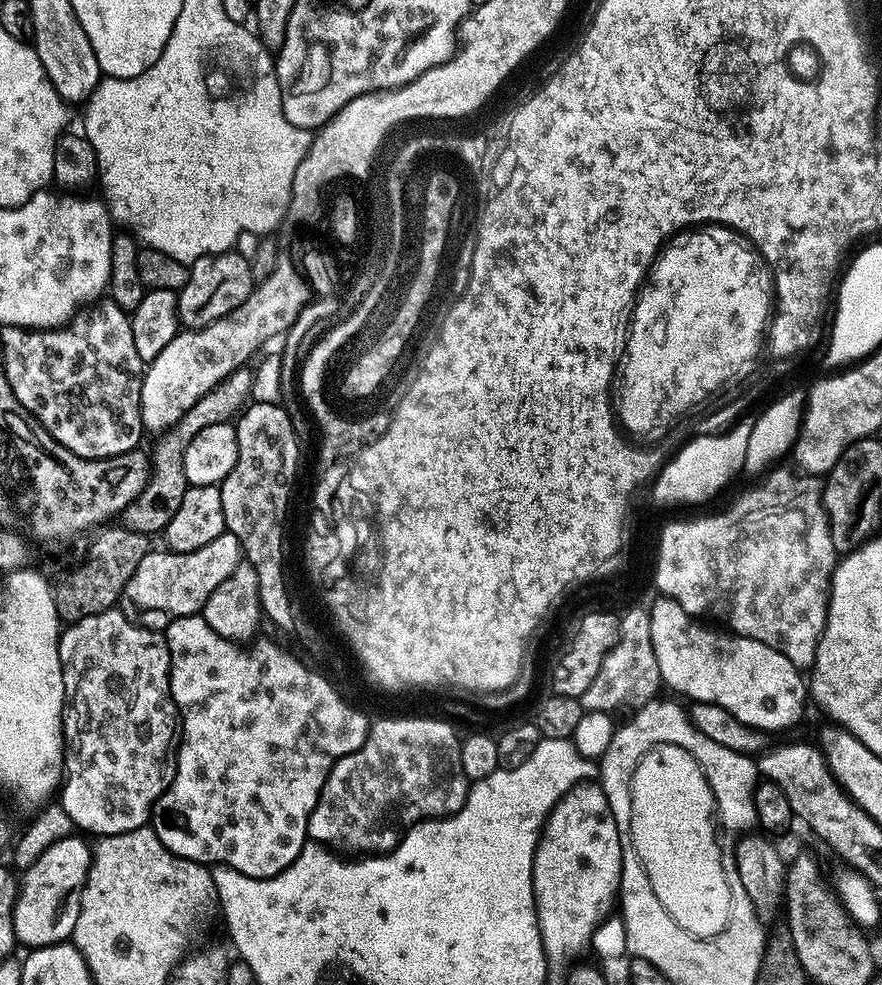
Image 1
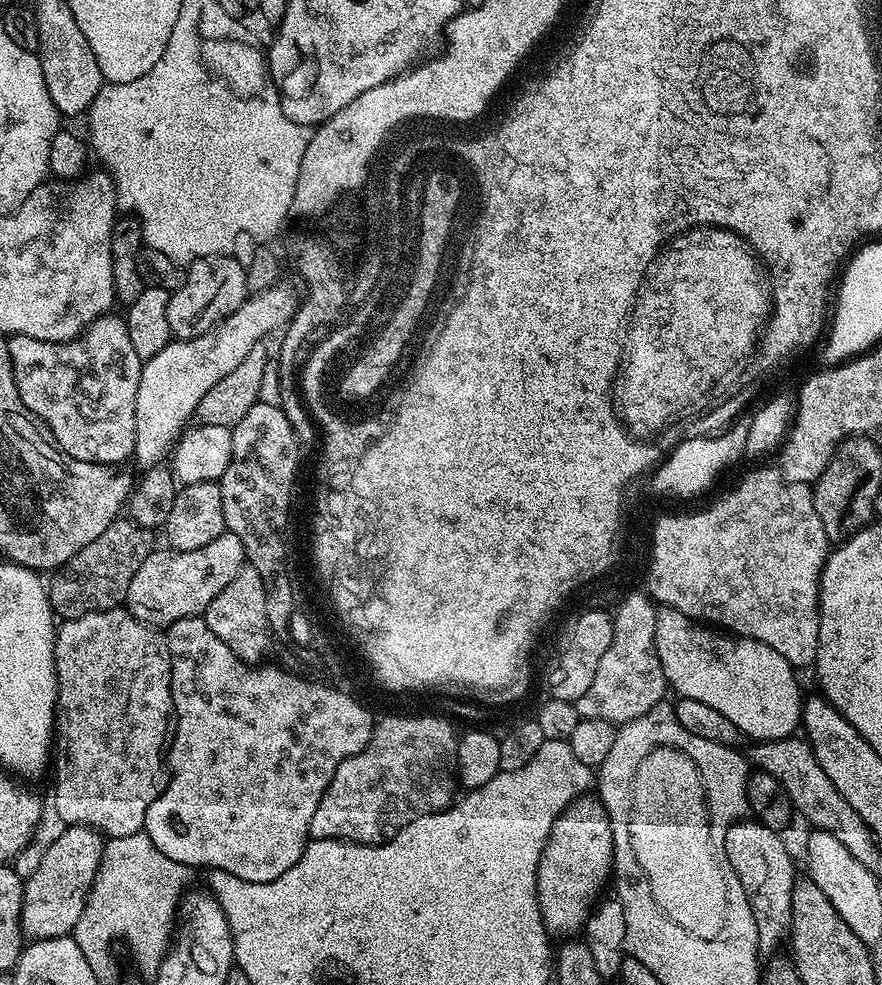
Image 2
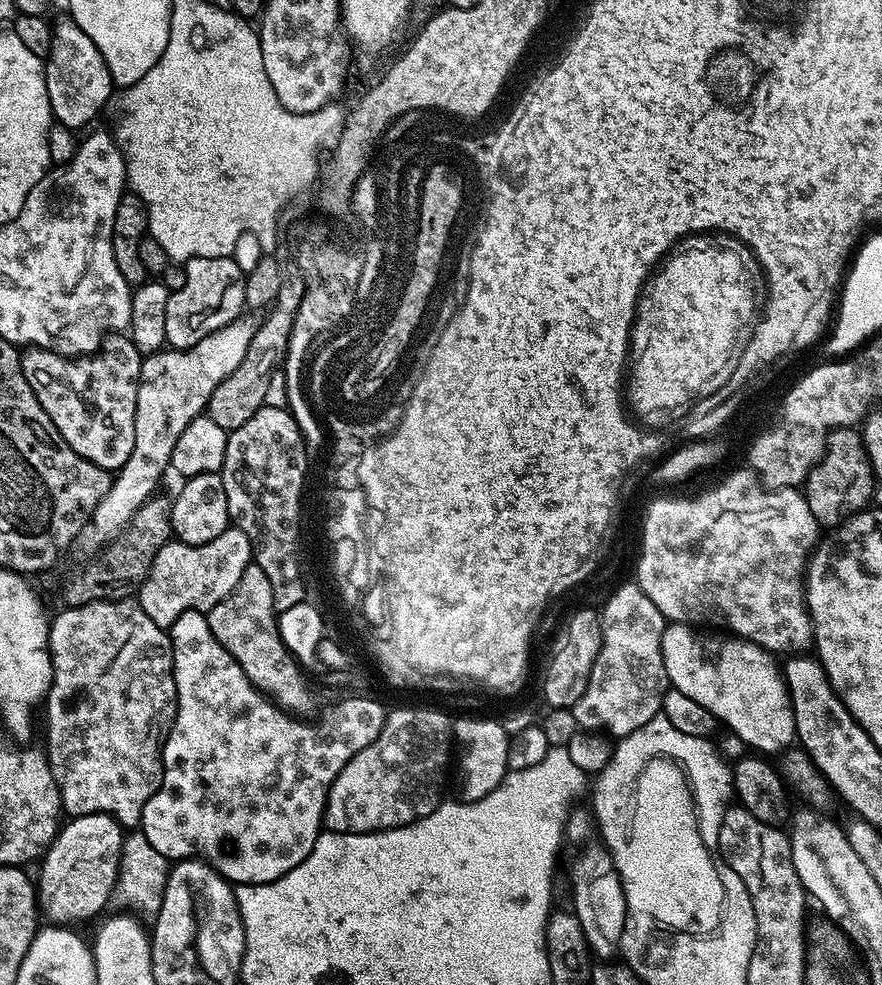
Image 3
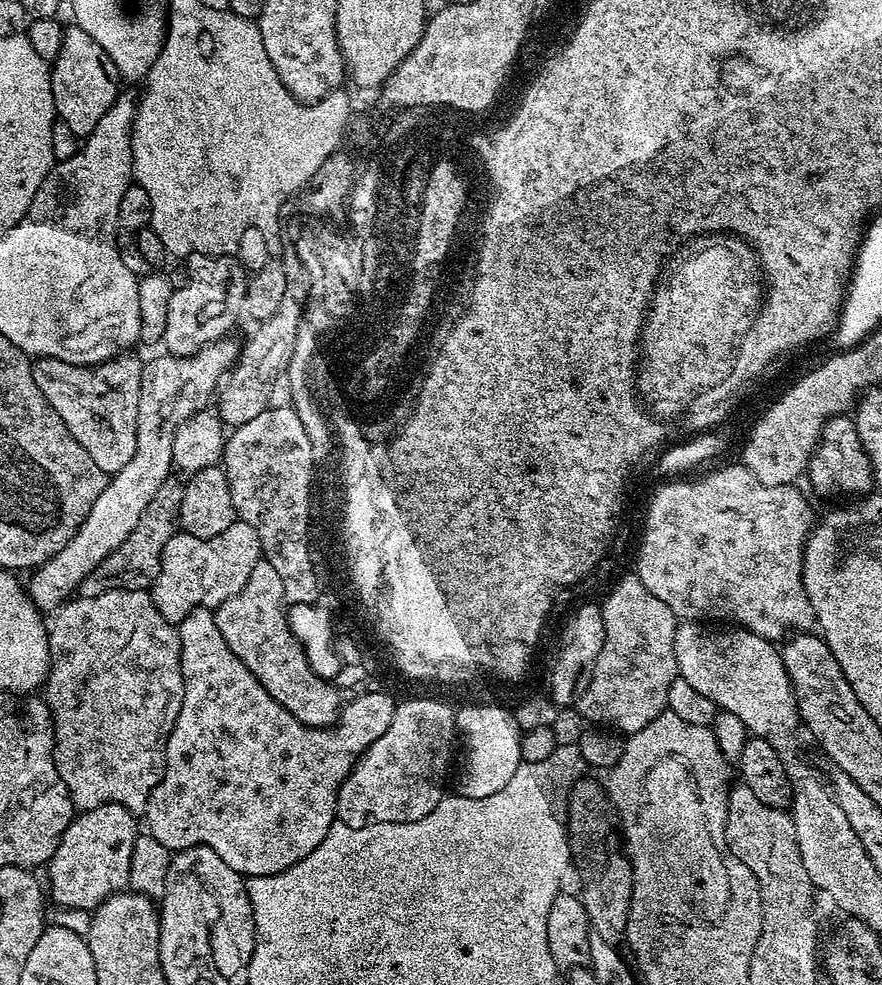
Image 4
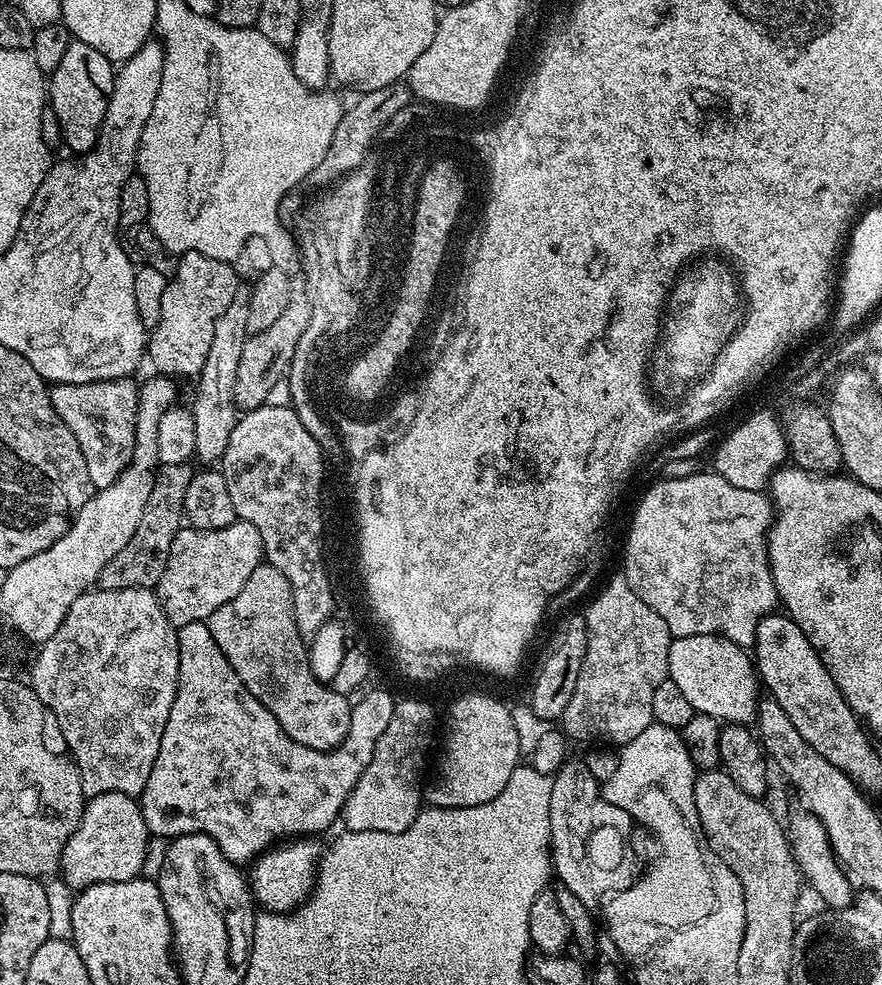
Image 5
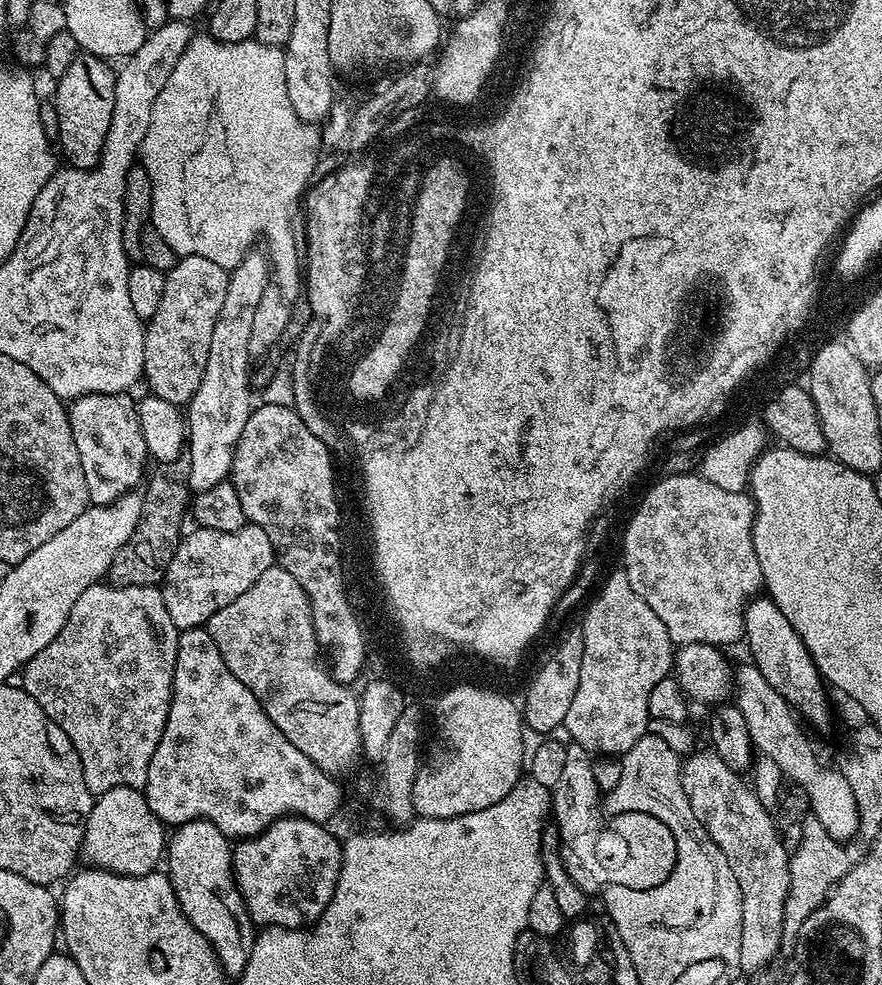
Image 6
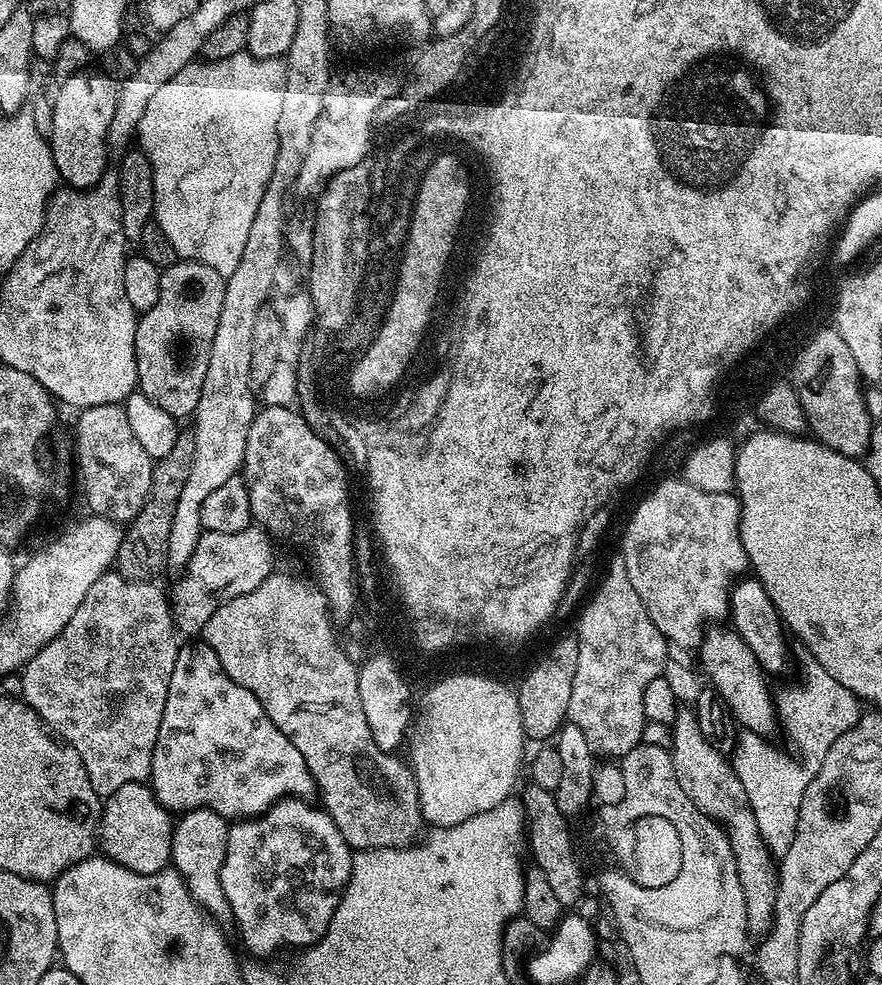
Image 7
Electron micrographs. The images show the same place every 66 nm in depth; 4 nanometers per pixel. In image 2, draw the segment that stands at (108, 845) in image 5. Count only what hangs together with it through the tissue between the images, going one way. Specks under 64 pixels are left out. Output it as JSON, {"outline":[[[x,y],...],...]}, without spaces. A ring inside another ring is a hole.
{"outline":[[[68,826],[63,829],[59,833],[60,836],[56,841],[53,842],[52,845],[49,846],[48,849],[44,852],[44,857],[40,860],[40,865],[37,866],[36,869],[32,872],[32,877],[27,877],[25,886],[24,886],[24,905],[22,906],[22,910],[20,911],[20,926],[25,937],[31,938],[33,941],[37,940],[49,940],[50,938],[54,938],[55,936],[66,936],[69,935],[75,929],[76,923],[78,922],[78,918],[82,914],[82,910],[84,909],[84,904],[88,900],[88,893],[92,890],[92,884],[96,881],[96,875],[98,874],[98,870],[100,869],[100,859],[102,858],[102,854],[104,853],[104,846],[106,843],[105,837],[101,835],[101,833],[97,832],[94,828],[89,828],[87,826]]]}

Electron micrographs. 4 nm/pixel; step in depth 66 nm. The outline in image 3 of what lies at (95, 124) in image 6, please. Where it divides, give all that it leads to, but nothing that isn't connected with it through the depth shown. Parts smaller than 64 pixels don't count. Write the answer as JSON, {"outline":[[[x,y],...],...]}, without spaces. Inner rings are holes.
{"outline":[[[70,18],[51,25],[52,41],[44,65],[46,94],[50,94],[50,106],[55,123],[65,124],[73,130],[87,129],[92,119],[113,99],[112,75],[98,54],[98,46],[86,38],[86,34]]]}

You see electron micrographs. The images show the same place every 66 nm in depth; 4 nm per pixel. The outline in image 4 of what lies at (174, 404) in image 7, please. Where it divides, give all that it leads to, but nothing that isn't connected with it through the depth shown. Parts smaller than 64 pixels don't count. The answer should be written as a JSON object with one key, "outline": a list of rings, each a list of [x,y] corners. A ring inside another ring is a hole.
{"outline":[[[198,254],[187,257],[188,281],[177,287],[172,293],[168,309],[166,310],[166,328],[162,341],[163,351],[170,356],[192,356],[202,346],[212,344],[215,340],[227,337],[228,332],[236,324],[236,315],[241,315],[244,307],[244,296],[247,294],[249,277],[244,274],[244,268],[236,261],[235,255],[230,256],[207,256]]]}

